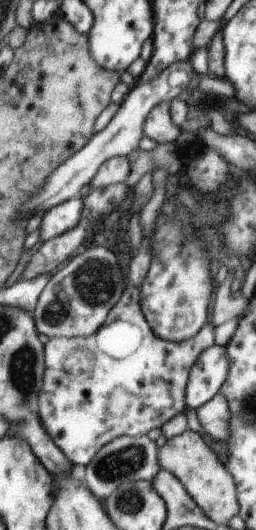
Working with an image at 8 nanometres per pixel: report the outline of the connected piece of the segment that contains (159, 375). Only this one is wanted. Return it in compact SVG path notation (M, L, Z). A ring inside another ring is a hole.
M129 283L94 335L89 338L53 337L44 345L46 371L39 395L40 415L53 442L65 451L65 455L73 463L89 465L99 449L109 441L123 435L146 436L147 431L155 432L155 427L161 427L167 419L171 419L183 409L183 389L187 373L193 363L196 363L201 351L214 345L214 326L208 322L197 336L179 343L162 340L151 331L145 319L145 312L141 309L141 290ZM77 349L89 349L87 355L91 355L91 371L83 371L81 379L71 379L69 371L65 369L65 361Z

